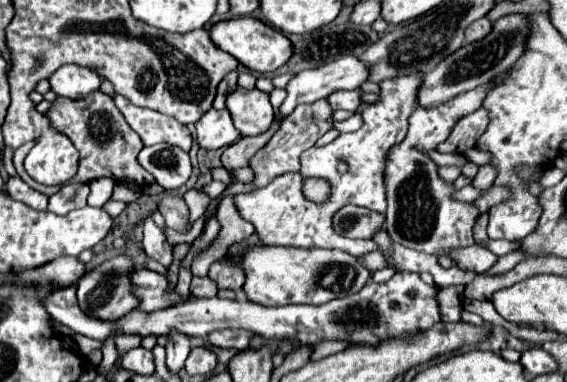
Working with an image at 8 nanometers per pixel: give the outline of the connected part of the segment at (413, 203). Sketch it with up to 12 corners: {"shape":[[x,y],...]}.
{"shape":[[504,76],[416,108],[386,154],[386,230],[436,258],[474,244],[474,202],[428,152]]}

